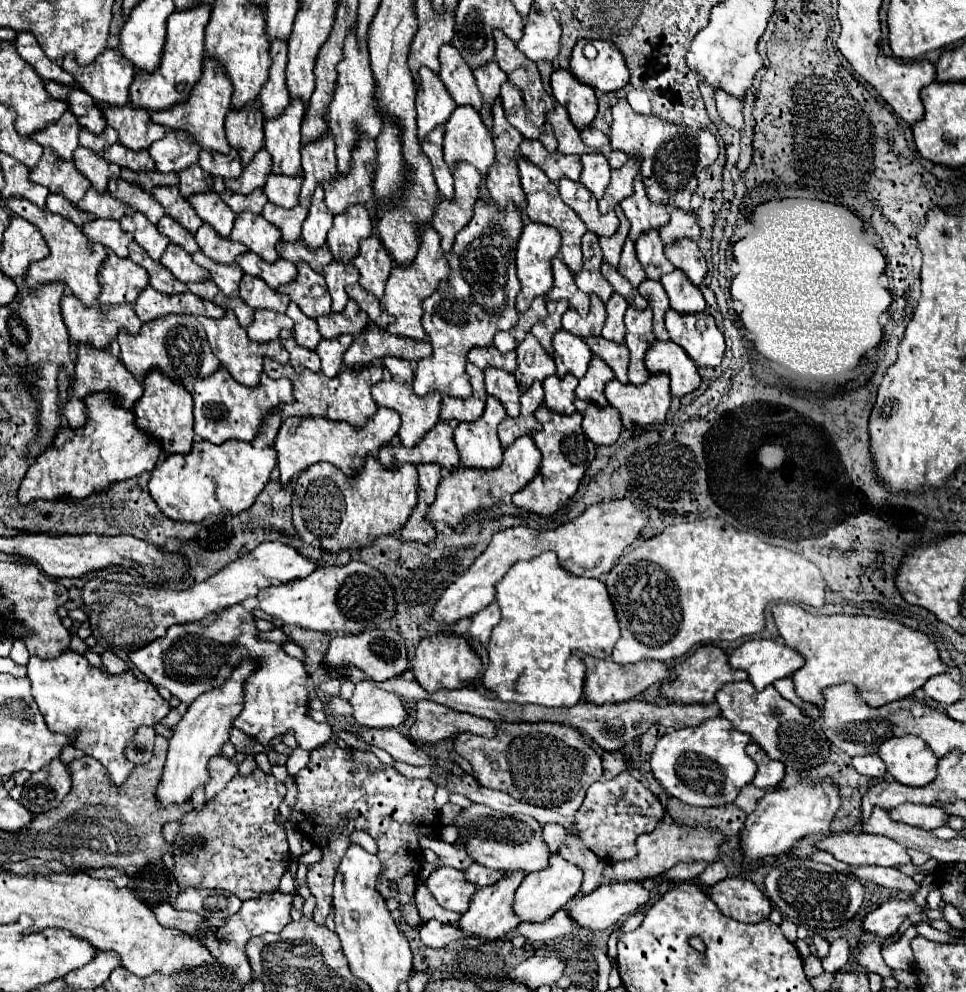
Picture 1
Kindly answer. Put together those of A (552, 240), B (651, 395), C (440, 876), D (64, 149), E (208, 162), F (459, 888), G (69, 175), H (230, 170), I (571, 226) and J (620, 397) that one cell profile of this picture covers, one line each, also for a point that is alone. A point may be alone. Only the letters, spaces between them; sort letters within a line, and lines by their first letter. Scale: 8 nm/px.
A
B J
C F
D
E H
G
I

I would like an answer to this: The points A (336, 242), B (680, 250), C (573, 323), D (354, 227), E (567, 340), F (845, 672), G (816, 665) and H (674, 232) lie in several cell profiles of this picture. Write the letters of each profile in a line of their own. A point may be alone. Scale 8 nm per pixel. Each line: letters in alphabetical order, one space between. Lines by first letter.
A D
B
C
E
F G
H

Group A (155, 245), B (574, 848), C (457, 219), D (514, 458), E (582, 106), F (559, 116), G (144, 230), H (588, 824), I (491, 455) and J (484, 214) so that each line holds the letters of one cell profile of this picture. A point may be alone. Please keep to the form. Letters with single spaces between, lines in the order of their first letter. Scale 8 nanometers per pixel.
A G
B
C
D
E
F
H
I
J

